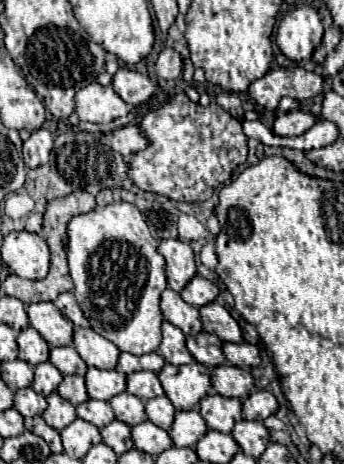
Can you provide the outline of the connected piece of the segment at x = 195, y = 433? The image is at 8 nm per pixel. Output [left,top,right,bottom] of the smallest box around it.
[170,410,208,446]

